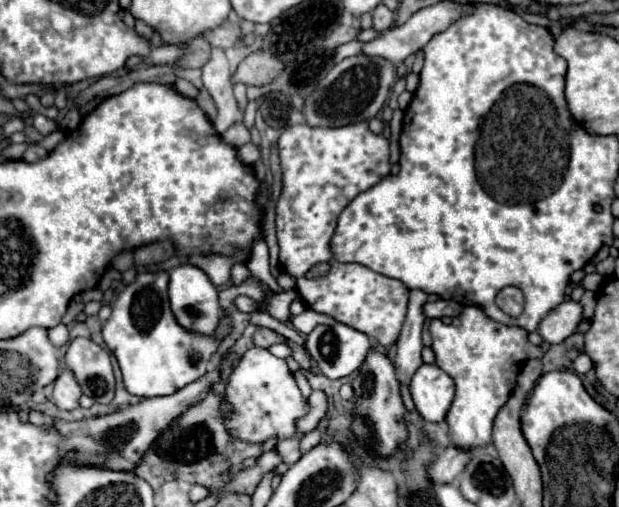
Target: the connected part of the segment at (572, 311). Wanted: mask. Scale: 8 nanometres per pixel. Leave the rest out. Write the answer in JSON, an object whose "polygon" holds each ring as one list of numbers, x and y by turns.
{"polygon":[[563,301,559,307,555,307,541,323,539,323,539,335,549,343,561,343,569,335,573,335,583,321,583,305,579,301]]}

